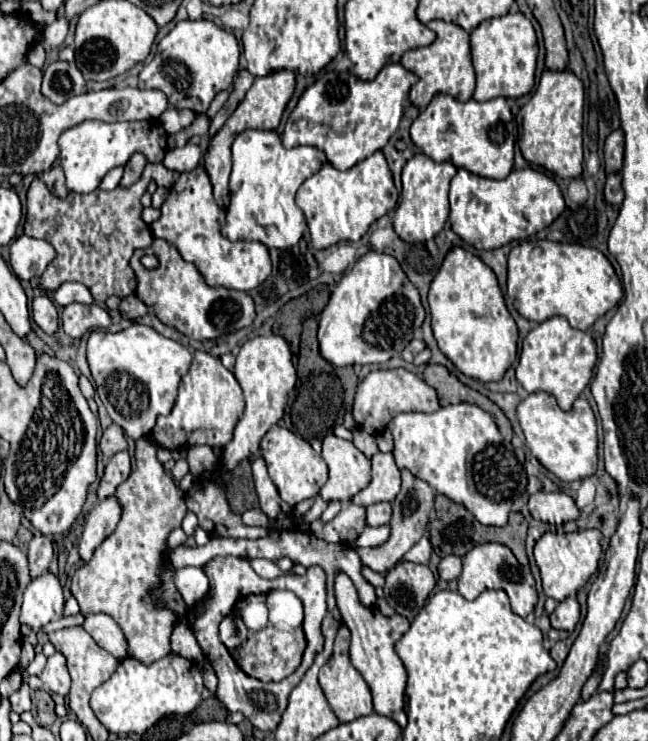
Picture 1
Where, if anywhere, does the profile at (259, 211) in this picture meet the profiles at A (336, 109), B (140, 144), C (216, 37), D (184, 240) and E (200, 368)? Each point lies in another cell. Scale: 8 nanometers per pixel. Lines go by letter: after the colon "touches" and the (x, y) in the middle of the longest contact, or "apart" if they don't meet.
A: touches (304, 145)
B: apart
C: apart
D: touches (240, 239)
E: apart

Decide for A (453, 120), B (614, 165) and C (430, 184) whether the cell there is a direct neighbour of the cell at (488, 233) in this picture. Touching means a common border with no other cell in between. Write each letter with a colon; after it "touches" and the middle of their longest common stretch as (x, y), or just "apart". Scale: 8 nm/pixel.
A: touches (485, 176)
B: apart
C: touches (448, 197)

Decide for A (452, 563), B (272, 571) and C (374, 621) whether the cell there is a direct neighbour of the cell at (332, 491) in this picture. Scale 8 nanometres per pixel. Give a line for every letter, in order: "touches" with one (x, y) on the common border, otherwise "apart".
A: apart
B: apart
C: apart

